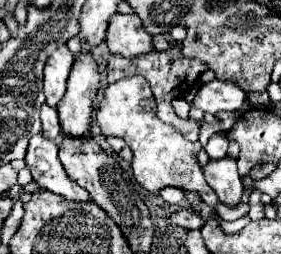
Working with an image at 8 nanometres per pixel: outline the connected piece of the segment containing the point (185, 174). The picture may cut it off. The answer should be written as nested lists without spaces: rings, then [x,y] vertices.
[[[143,76],[123,78],[107,86],[103,102],[97,110],[97,122],[105,136],[119,136],[127,142],[133,152],[133,176],[135,180],[149,192],[159,192],[165,186],[177,186],[181,190],[195,190],[203,196],[205,204],[215,208],[219,204],[217,194],[209,188],[203,178],[201,164],[197,160],[197,152],[201,148],[199,142],[185,140],[173,126],[161,122],[155,110],[155,98],[149,82]]]

